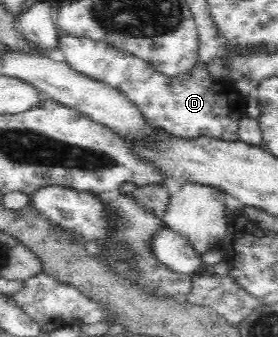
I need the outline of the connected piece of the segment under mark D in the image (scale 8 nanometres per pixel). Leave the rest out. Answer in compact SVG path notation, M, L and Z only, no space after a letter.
M60 33L59 49L65 56L64 62L73 71L100 81L124 95L138 110L143 120L153 129L165 130L179 137L212 137L218 140L237 141L238 126L244 113L246 96L238 92L228 81L214 80L209 74L206 63L197 58L194 64L184 72L167 77L151 64L125 50L117 49L107 42L93 41L86 37L73 37Z

